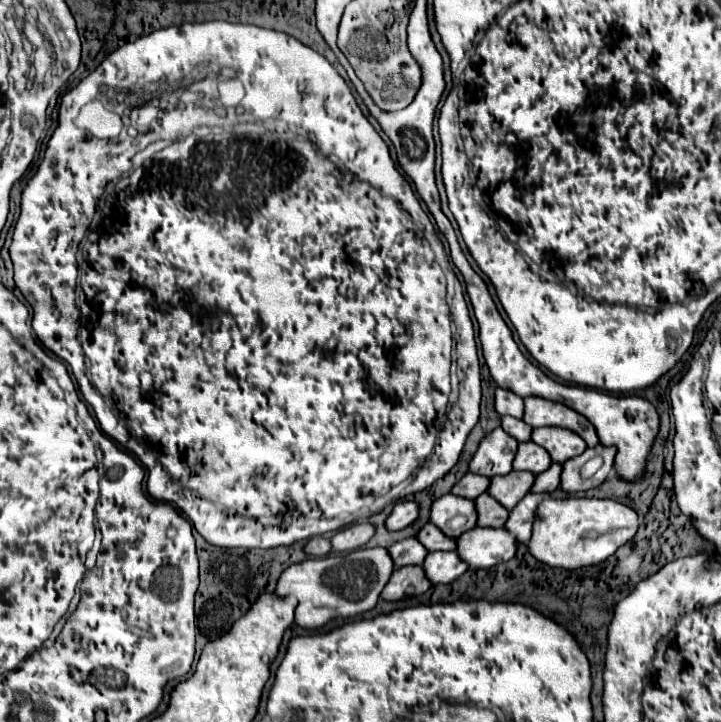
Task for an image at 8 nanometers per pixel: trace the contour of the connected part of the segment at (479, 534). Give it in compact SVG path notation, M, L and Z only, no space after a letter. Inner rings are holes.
M476 527L476 529L470 529L468 533L462 533L460 539L456 539L456 553L462 557L462 561L468 561L470 569L490 569L490 567L514 557L516 539L506 529Z

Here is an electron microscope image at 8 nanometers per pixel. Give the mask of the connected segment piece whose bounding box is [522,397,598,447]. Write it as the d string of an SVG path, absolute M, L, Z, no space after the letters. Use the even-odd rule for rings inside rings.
M528 397L528 399L524 399L524 417L522 419L530 427L570 429L576 435L580 435L588 447L598 445L598 435L596 435L592 423L588 423L586 417L572 411L564 403L556 403L556 401L548 401L548 399L540 399L540 397Z

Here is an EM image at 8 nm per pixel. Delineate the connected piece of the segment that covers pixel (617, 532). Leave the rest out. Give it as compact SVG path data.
M568 497L544 501L536 509L536 521L532 523L532 537L528 551L536 561L548 567L578 569L586 565L598 565L616 553L618 547L626 545L638 529L638 515L612 499L590 499L590 497Z

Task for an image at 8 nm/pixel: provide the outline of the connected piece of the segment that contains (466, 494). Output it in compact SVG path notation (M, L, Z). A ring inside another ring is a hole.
M466 473L464 479L460 479L460 481L450 489L450 493L474 501L478 495L482 495L482 493L488 489L488 485L490 485L490 479L488 479L488 477L480 477L480 475Z

